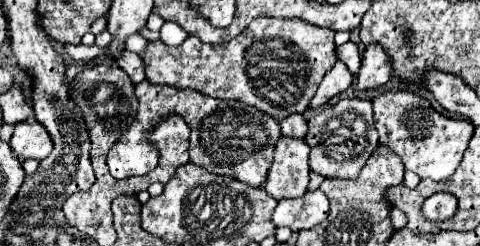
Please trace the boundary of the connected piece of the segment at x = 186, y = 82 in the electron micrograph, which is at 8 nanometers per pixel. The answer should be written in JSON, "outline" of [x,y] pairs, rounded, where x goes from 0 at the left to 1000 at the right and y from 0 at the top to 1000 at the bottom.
{"outline":[[[533,69],[504,142],[475,175],[433,183],[388,159],[367,191],[308,167],[292,215],[304,321],[321,346],[404,362],[450,402],[496,402],[588,492],[608,459],[633,459],[671,313],[704,248],[696,126],[650,110],[621,77]]]}

